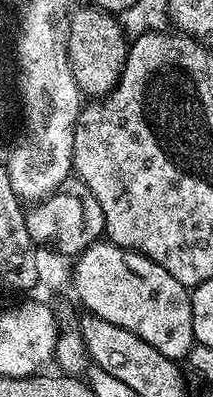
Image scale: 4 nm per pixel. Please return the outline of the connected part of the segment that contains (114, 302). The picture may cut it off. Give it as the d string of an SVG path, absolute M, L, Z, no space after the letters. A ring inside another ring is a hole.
M97 241L89 244L84 251L75 256L76 268L70 272L75 298L85 312L92 312L98 317L122 329L130 330L144 341L175 361L187 356L194 342L194 321L192 320L192 297L189 288L182 286L162 265L150 261L127 247L120 247L111 241Z

